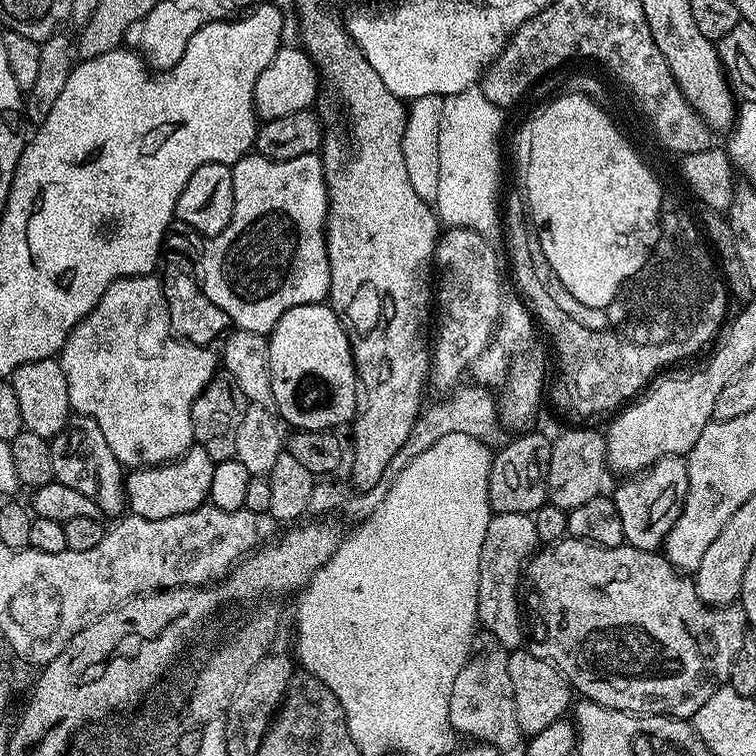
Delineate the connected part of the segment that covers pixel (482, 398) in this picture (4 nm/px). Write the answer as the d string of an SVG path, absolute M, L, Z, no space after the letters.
M469 384L459 385L454 388L446 397L430 408L425 407L415 424L406 442L402 444L402 449L391 459L389 471L391 473L400 472L418 454L428 450L430 446L444 438L447 434L467 434L472 438L478 438L484 444L493 445L494 440L502 433L502 425L499 421L499 405L493 391L484 385Z

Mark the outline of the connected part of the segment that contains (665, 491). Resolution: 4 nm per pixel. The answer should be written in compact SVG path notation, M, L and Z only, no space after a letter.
M667 456L654 462L645 471L629 475L616 488L614 499L618 518L622 518L625 541L647 552L657 551L678 522L688 493L688 462L682 456Z

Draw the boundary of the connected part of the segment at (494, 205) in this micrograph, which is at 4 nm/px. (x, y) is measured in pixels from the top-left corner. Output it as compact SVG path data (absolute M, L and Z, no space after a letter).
M479 87L444 97L438 131L439 183L434 211L441 225L492 234L502 224L500 131L505 113Z

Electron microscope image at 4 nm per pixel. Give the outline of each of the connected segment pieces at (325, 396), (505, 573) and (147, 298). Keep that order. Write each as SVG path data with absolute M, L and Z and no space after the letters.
M324 302L294 306L282 314L267 339L272 404L279 419L296 430L340 430L344 423L345 427L358 411L358 381L348 336L331 307Z
M493 513L482 541L479 558L477 621L493 635L492 638L506 650L519 649L522 642L522 624L518 606L518 584L525 564L537 551L539 540L535 522L530 514Z
M149 274L121 276L115 280L102 294L98 306L73 326L58 359L66 378L72 412L94 418L102 426L106 446L110 446L114 458L131 470L168 464L193 447L192 404L218 372L218 356L211 351L211 347L185 343L170 335L161 277Z

